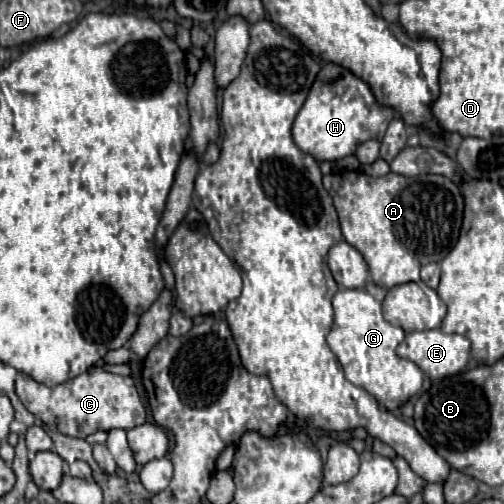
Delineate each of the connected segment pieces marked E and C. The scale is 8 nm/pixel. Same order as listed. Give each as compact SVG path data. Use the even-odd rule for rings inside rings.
M442 329L412 331L396 353L414 361L430 379L460 373L470 359L470 341L464 335L448 335Z
M90 367L86 373L54 385L46 387L34 381L26 373L18 373L16 377L16 395L24 403L24 407L44 425L56 427L60 433L68 437L88 437L90 433L102 429L124 429L130 431L136 425L146 423L146 411L140 401L140 395L134 387L132 377L122 377L108 373L100 367Z

